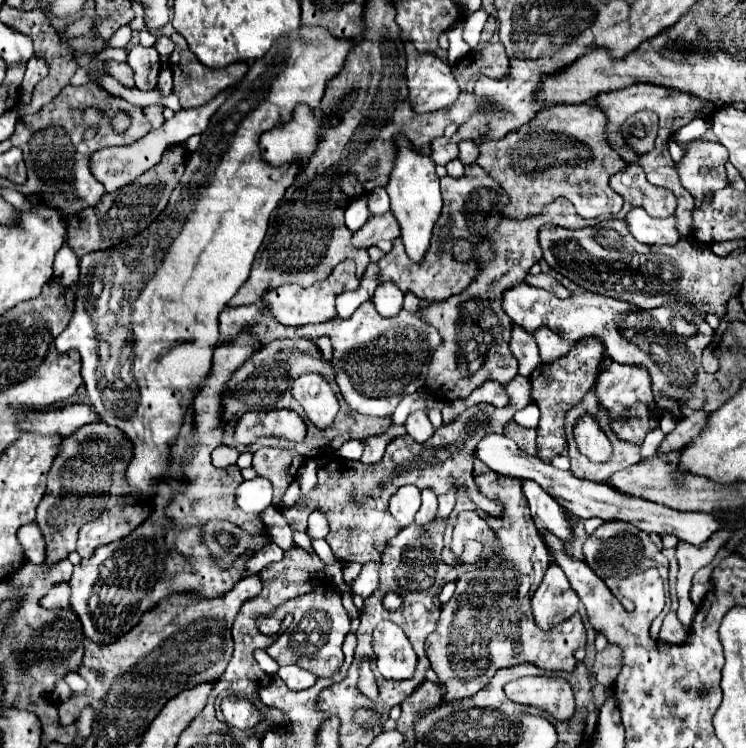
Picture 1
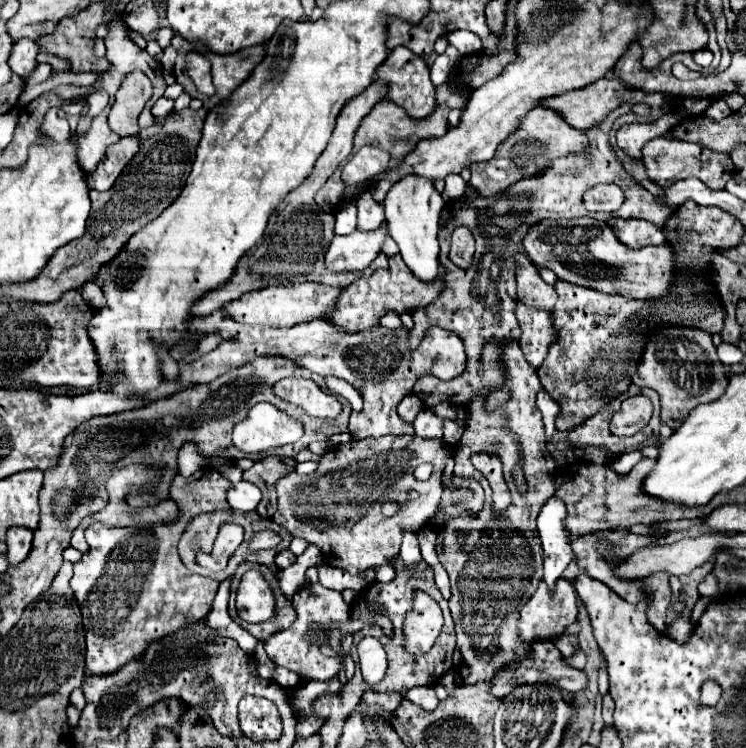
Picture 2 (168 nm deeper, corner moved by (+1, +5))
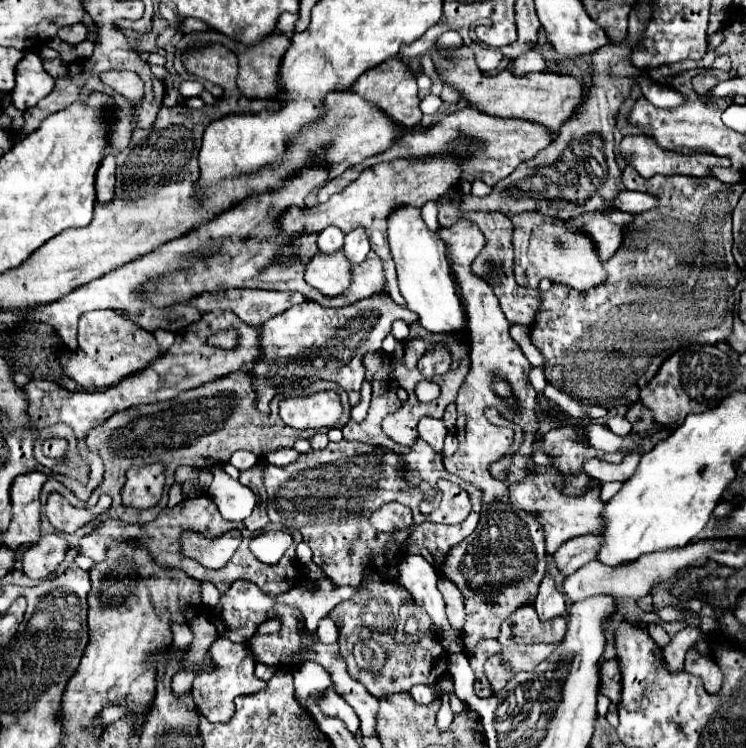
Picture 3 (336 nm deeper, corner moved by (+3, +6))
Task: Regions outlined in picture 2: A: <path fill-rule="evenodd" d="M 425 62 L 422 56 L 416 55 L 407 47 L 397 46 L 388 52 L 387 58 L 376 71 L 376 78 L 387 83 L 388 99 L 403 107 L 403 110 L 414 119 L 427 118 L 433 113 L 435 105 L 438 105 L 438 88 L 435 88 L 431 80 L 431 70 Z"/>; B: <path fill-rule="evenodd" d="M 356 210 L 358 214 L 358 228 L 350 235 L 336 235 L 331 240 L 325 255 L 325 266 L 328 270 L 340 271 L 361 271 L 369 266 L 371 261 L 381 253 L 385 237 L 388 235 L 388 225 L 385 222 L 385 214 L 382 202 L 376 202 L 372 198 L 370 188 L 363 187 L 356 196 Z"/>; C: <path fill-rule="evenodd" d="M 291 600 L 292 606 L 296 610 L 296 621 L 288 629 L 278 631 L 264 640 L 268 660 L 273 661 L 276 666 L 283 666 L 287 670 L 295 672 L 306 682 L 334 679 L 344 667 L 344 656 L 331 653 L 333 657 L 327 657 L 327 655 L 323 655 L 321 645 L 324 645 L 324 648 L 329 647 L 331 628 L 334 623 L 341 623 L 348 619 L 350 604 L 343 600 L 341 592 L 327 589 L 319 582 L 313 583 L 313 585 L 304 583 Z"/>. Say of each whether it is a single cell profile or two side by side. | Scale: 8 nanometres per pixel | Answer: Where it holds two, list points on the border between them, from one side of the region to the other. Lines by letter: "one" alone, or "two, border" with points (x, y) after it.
A: one
B: two, border (384, 222), (376, 229), (361, 230), (357, 228)
C: one

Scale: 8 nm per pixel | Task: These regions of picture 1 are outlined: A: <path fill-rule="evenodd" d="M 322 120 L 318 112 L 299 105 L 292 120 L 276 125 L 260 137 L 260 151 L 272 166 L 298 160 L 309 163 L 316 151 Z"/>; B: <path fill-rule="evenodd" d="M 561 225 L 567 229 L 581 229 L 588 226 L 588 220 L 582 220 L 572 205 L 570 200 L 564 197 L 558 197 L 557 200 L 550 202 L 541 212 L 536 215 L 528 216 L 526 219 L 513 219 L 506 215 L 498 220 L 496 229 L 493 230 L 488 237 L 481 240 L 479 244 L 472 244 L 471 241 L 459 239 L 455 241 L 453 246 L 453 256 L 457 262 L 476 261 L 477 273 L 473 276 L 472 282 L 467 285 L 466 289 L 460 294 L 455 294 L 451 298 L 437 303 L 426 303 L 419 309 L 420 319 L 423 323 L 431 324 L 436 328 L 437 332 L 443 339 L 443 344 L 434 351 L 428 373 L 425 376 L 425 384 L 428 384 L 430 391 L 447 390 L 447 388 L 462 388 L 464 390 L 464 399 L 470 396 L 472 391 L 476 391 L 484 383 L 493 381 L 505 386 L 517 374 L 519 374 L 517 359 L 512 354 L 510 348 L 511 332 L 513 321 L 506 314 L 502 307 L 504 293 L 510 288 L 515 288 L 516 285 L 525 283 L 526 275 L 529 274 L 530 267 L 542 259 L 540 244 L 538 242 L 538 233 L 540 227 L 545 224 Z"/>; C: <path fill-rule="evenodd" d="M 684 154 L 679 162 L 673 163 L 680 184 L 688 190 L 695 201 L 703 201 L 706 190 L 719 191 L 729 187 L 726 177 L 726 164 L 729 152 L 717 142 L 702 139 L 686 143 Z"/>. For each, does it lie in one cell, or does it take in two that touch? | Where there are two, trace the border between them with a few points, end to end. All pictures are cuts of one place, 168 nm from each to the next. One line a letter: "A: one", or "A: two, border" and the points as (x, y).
A: one
B: one
C: one

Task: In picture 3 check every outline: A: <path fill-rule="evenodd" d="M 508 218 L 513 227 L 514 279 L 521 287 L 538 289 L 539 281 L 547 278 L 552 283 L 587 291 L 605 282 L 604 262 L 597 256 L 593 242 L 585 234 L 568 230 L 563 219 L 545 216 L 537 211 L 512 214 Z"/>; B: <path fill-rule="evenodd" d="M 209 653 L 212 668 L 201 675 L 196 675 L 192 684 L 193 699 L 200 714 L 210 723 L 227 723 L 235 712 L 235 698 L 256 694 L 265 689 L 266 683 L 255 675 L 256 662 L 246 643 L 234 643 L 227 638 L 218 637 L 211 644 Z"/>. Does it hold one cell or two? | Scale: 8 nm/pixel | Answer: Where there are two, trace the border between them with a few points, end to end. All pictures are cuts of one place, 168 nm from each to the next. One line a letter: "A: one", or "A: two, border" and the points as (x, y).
A: one
B: one

